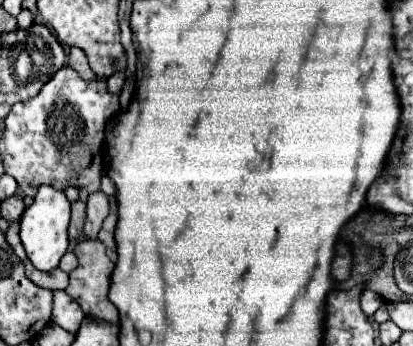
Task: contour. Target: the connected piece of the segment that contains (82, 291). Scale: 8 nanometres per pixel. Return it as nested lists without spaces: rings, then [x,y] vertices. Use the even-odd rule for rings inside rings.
[[[86,239],[86,241],[78,243],[74,249],[74,255],[78,257],[78,267],[70,273],[70,285],[68,285],[66,293],[78,301],[78,305],[82,307],[82,311],[88,317],[102,319],[108,323],[118,323],[118,309],[108,299],[110,277],[112,277],[112,271],[116,267],[114,259],[108,255],[106,247],[102,247],[102,241],[98,241],[98,239]]]

